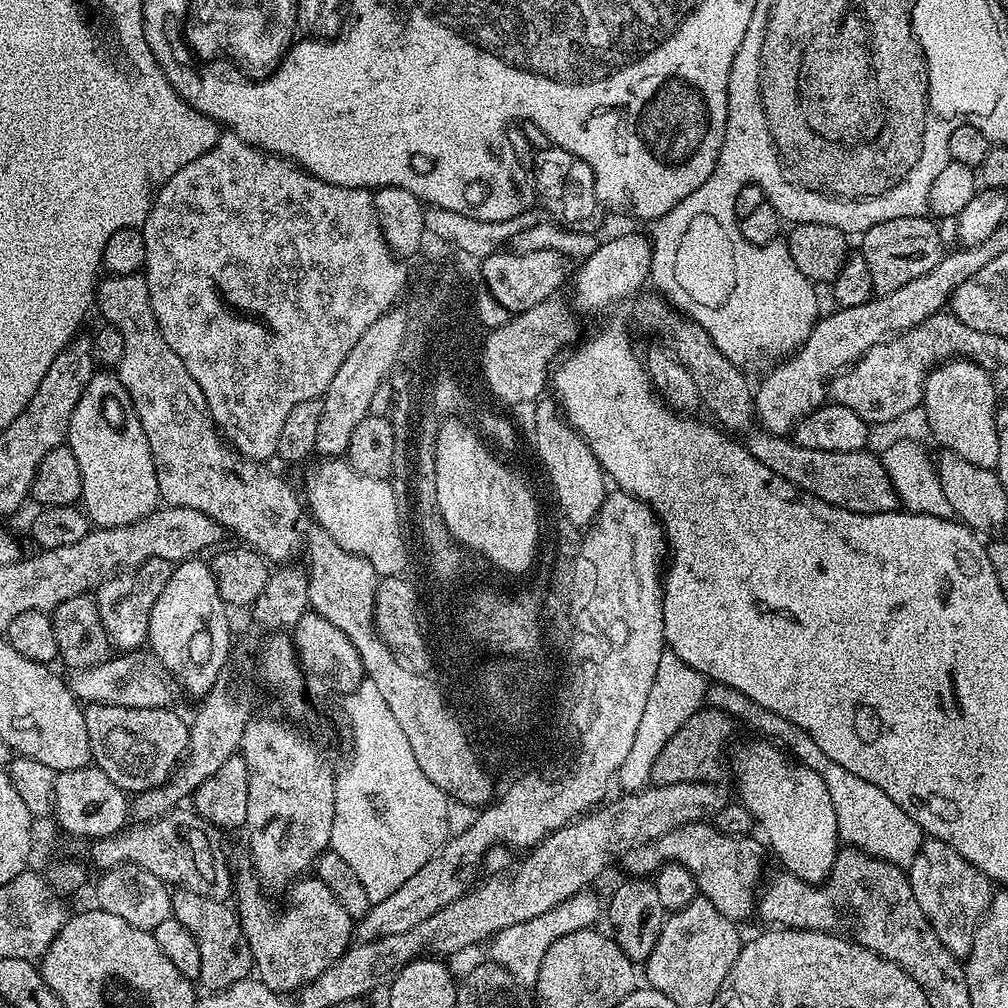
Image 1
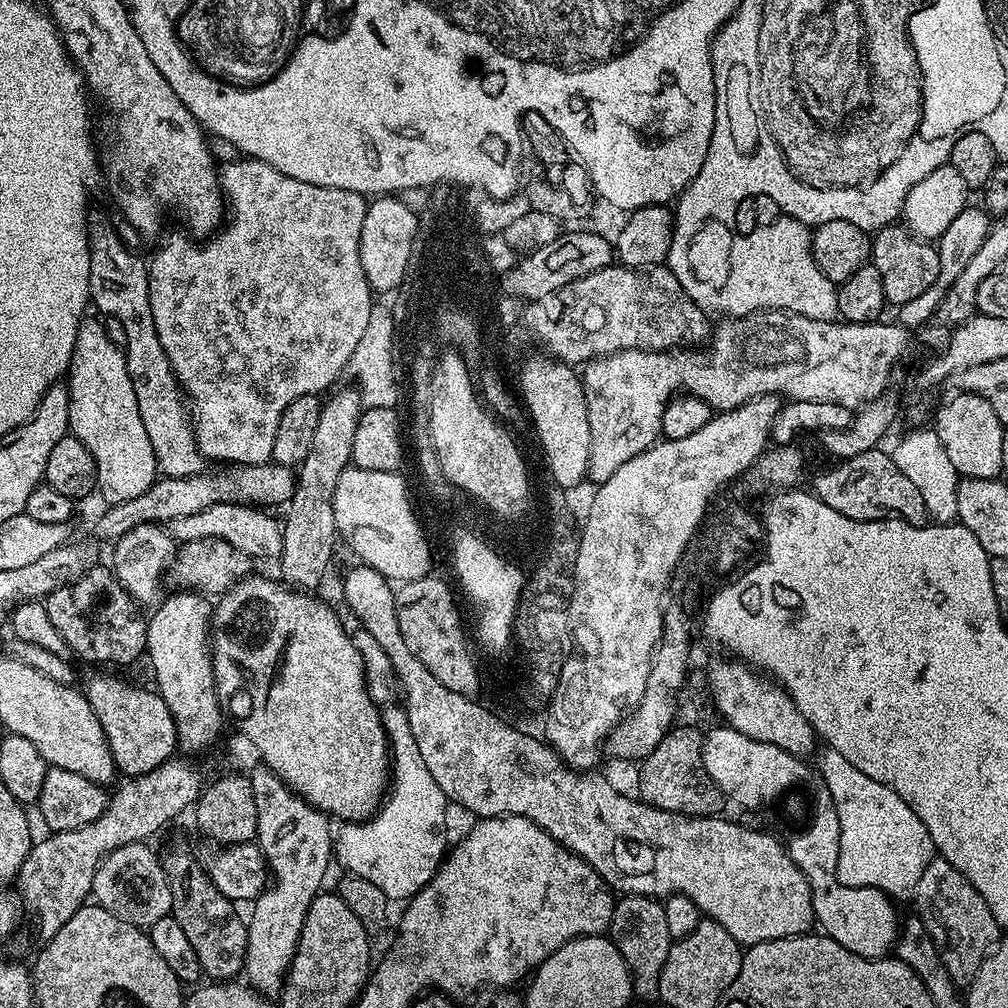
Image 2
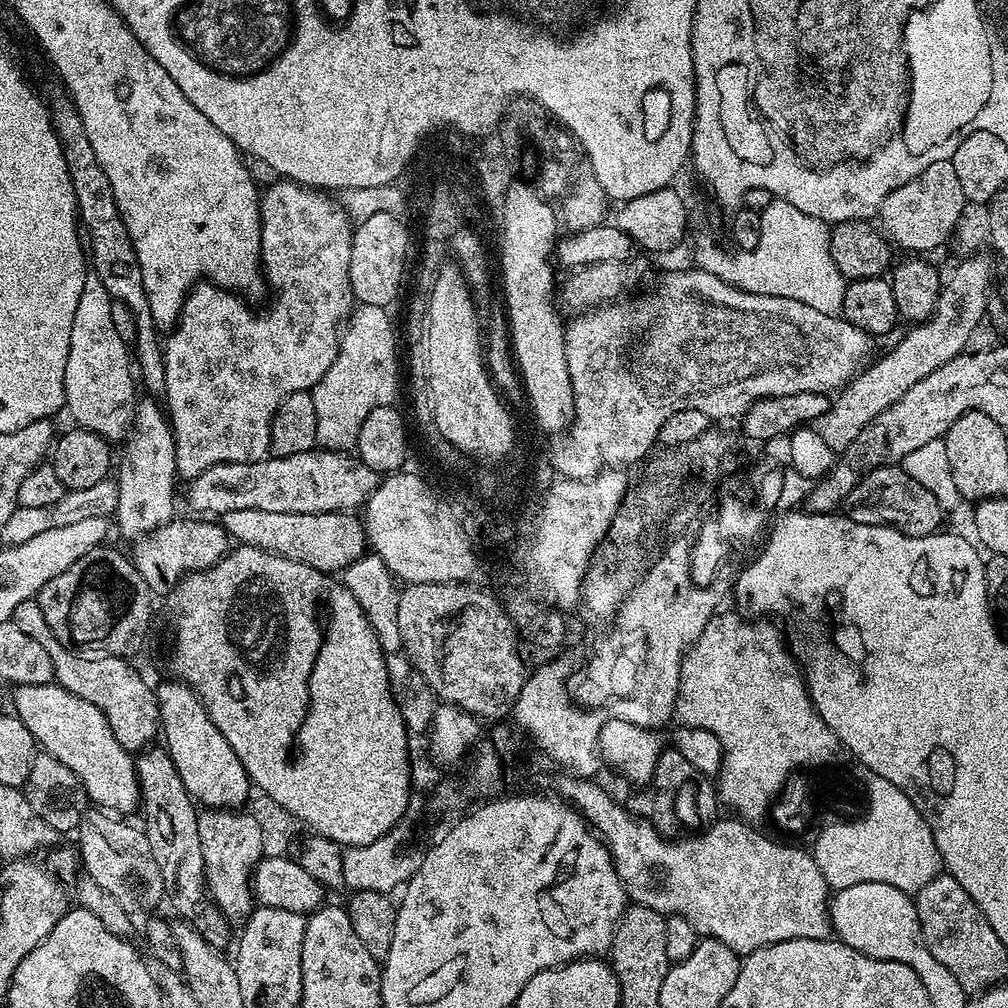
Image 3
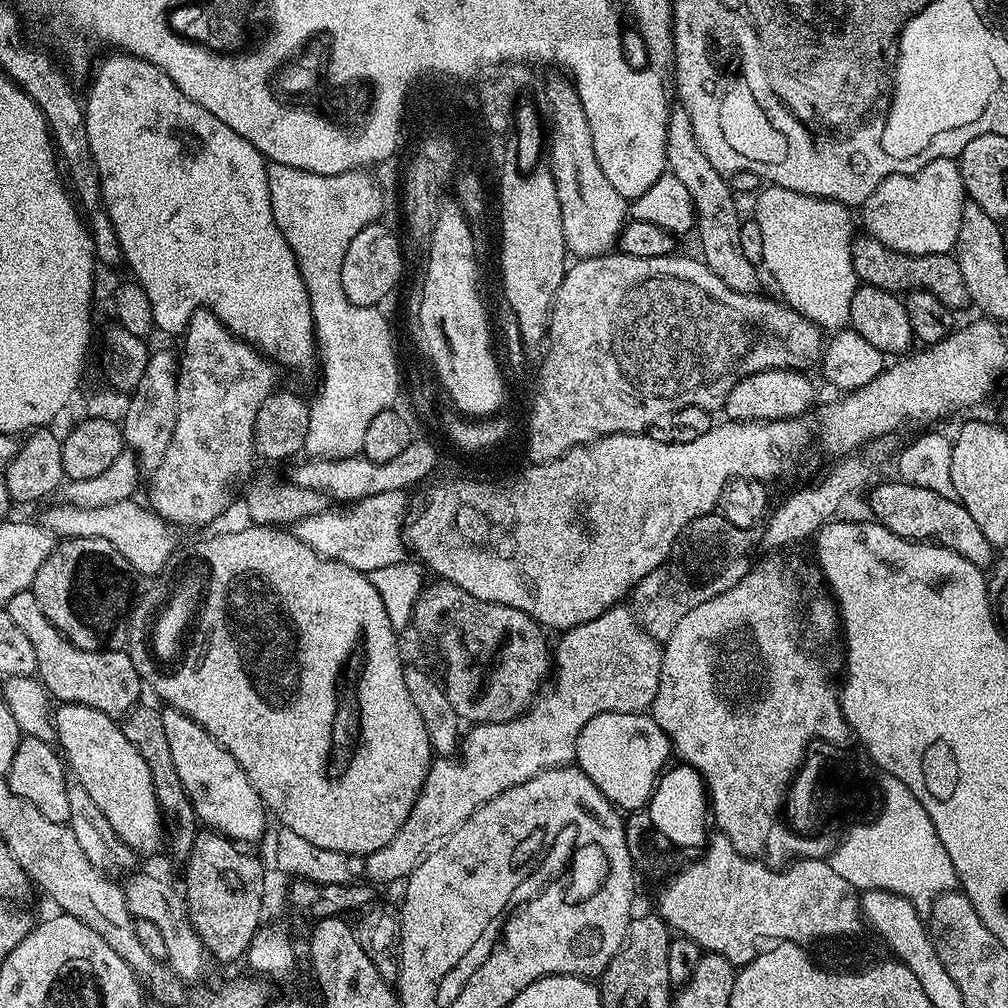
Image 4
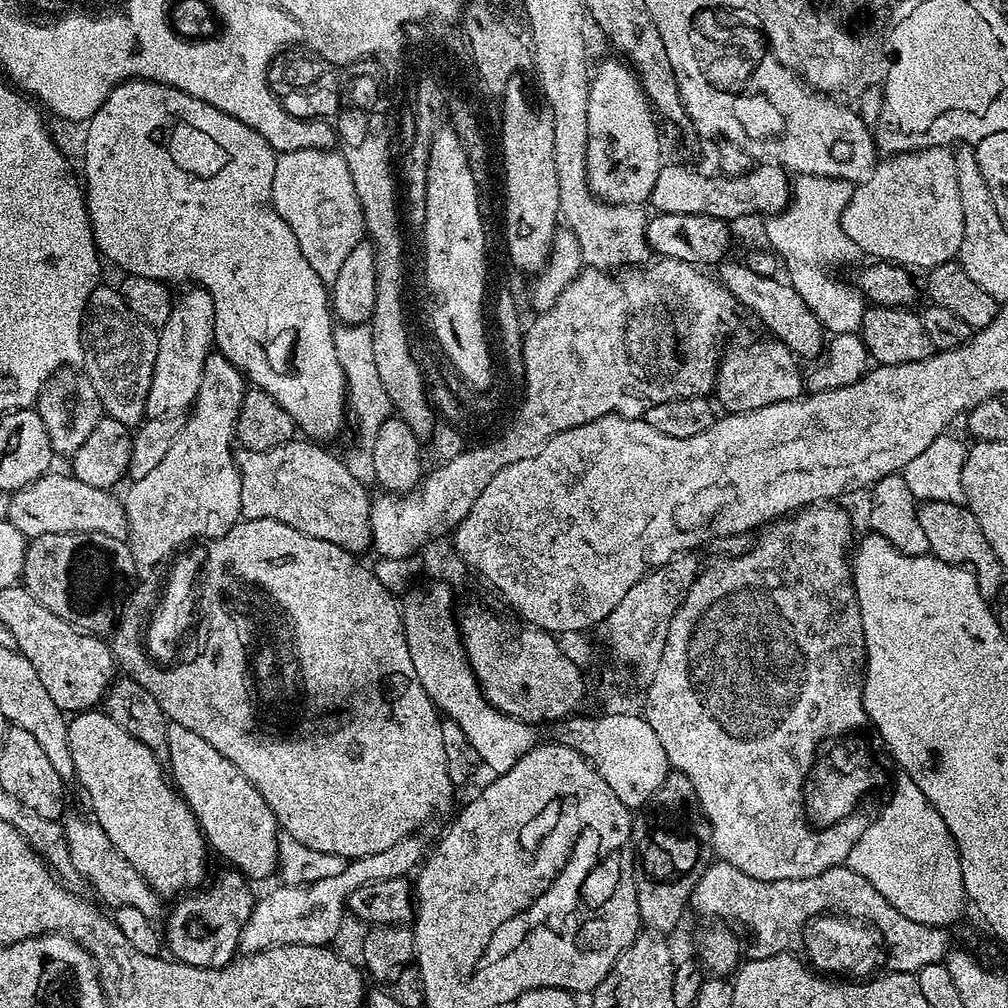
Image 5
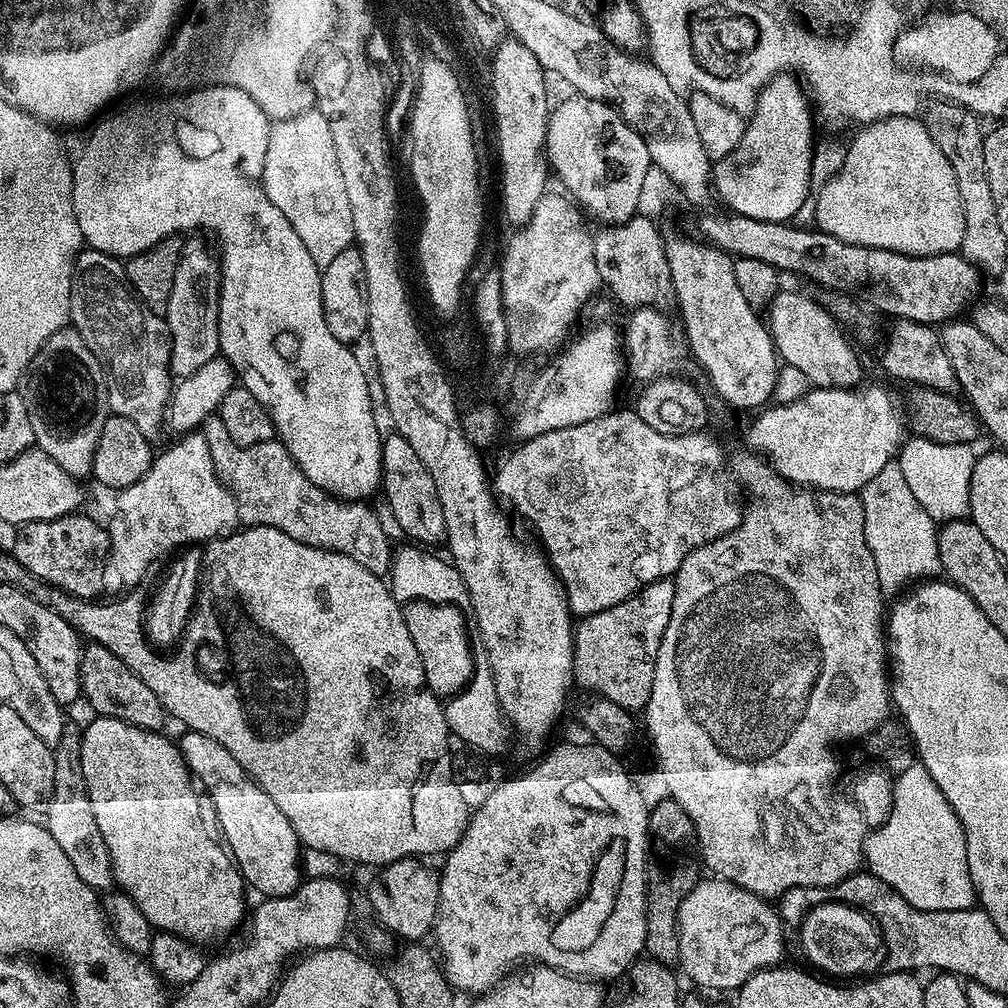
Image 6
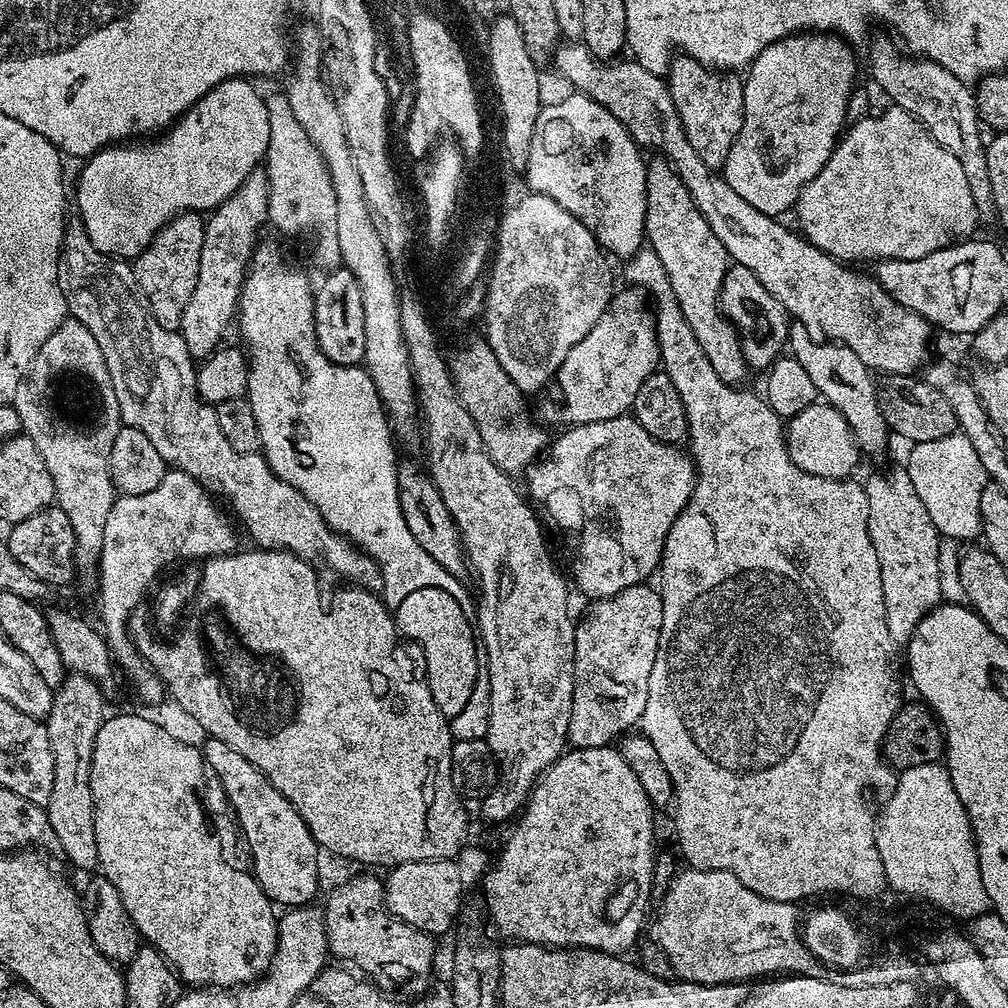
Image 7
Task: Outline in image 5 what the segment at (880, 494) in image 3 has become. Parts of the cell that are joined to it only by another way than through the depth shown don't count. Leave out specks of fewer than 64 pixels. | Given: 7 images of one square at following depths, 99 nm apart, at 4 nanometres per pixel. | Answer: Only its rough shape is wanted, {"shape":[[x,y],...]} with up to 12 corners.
{"shape":[[923,501],[929,553],[970,566],[978,590],[1006,583],[994,546],[964,504]]}

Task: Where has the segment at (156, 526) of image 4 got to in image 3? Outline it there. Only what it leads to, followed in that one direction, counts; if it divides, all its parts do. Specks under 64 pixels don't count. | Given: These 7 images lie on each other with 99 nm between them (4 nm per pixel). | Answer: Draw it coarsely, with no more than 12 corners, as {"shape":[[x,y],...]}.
{"shape":[[173,518],[130,552],[154,594],[214,567],[230,550],[223,526]]}

